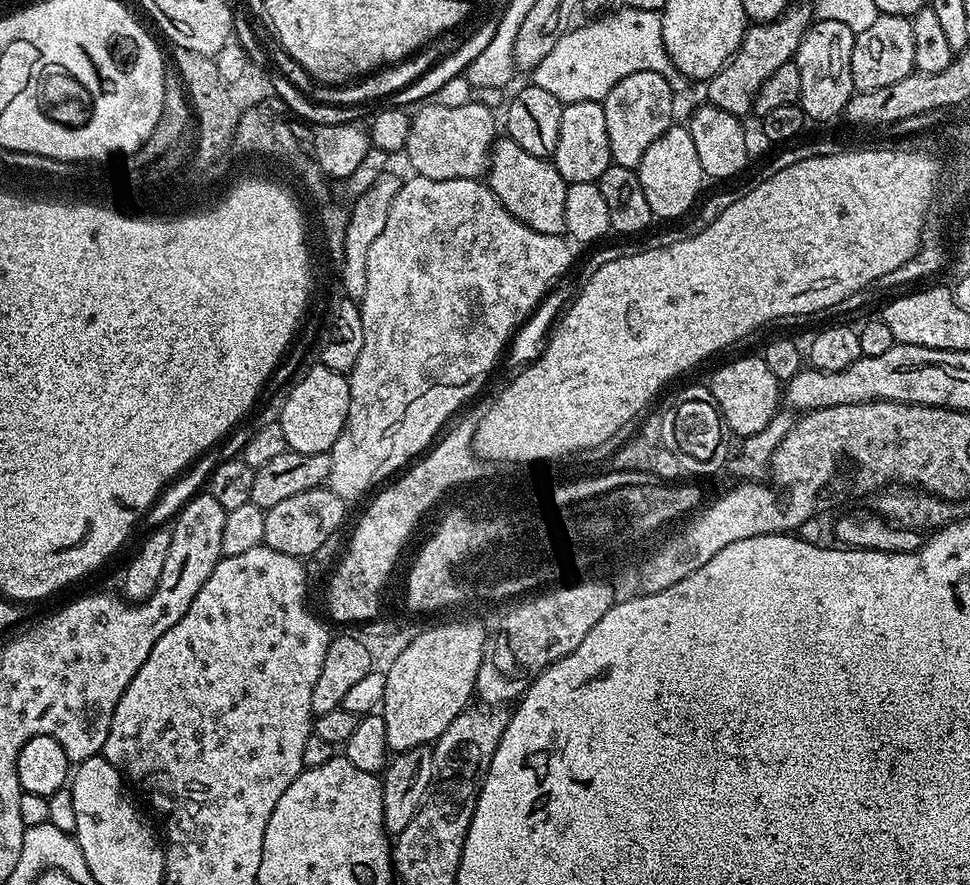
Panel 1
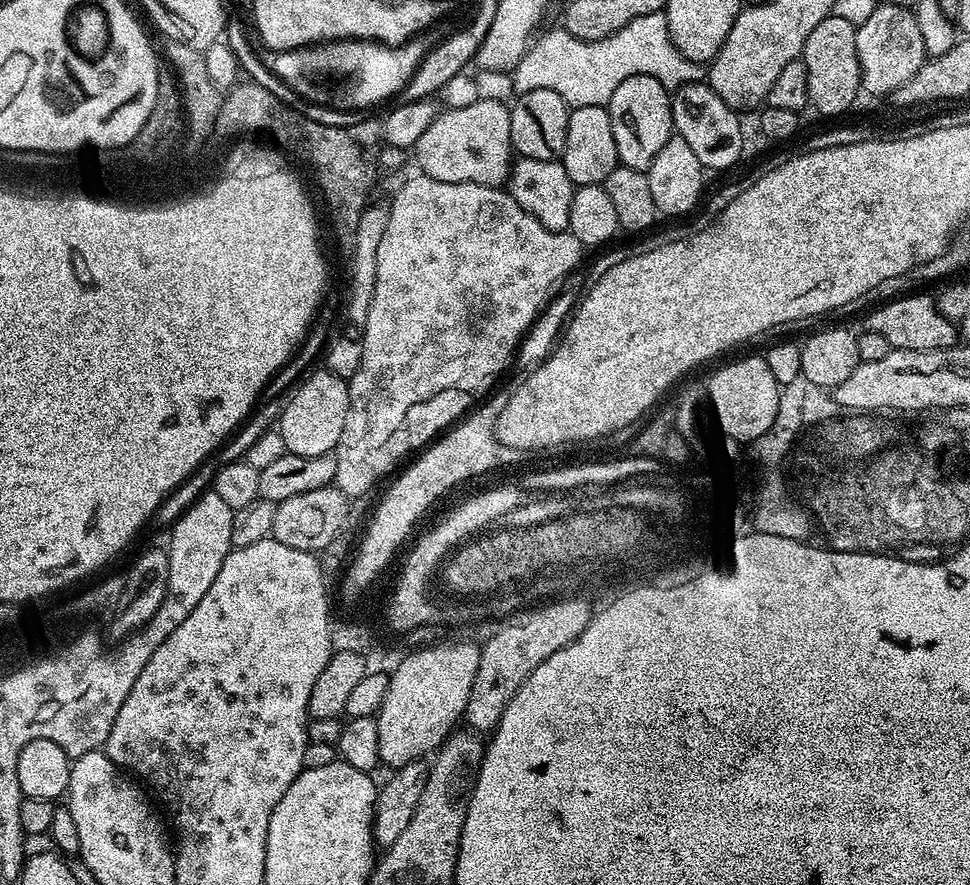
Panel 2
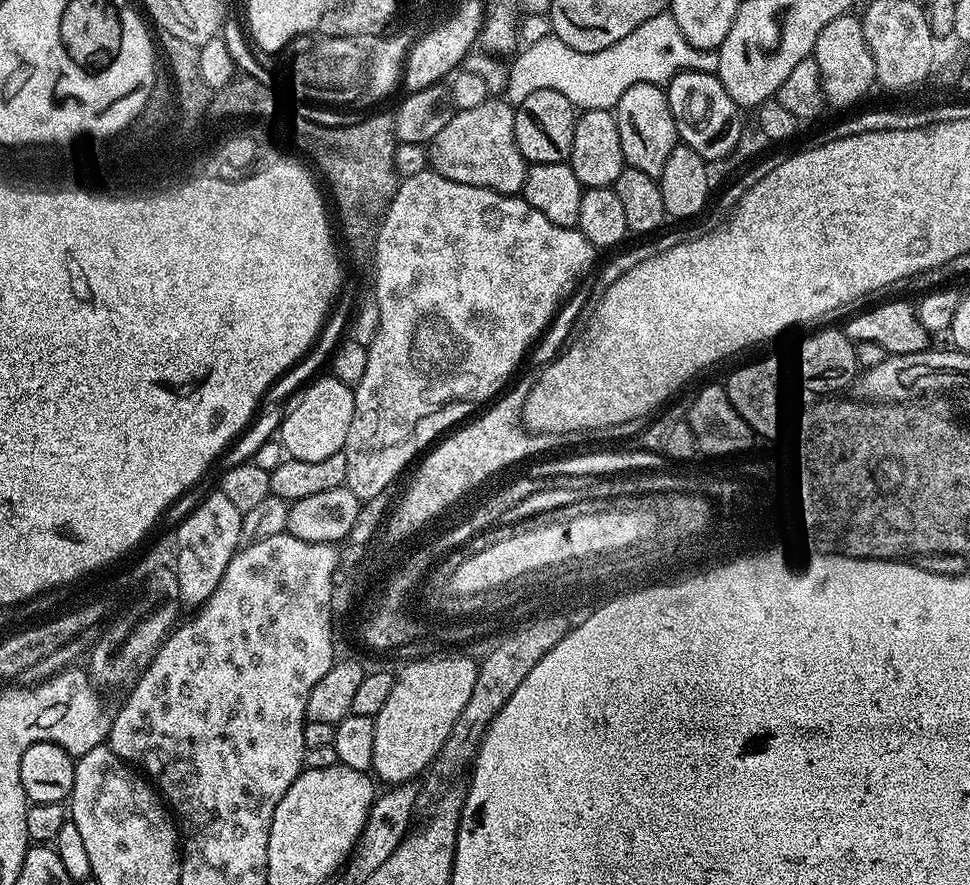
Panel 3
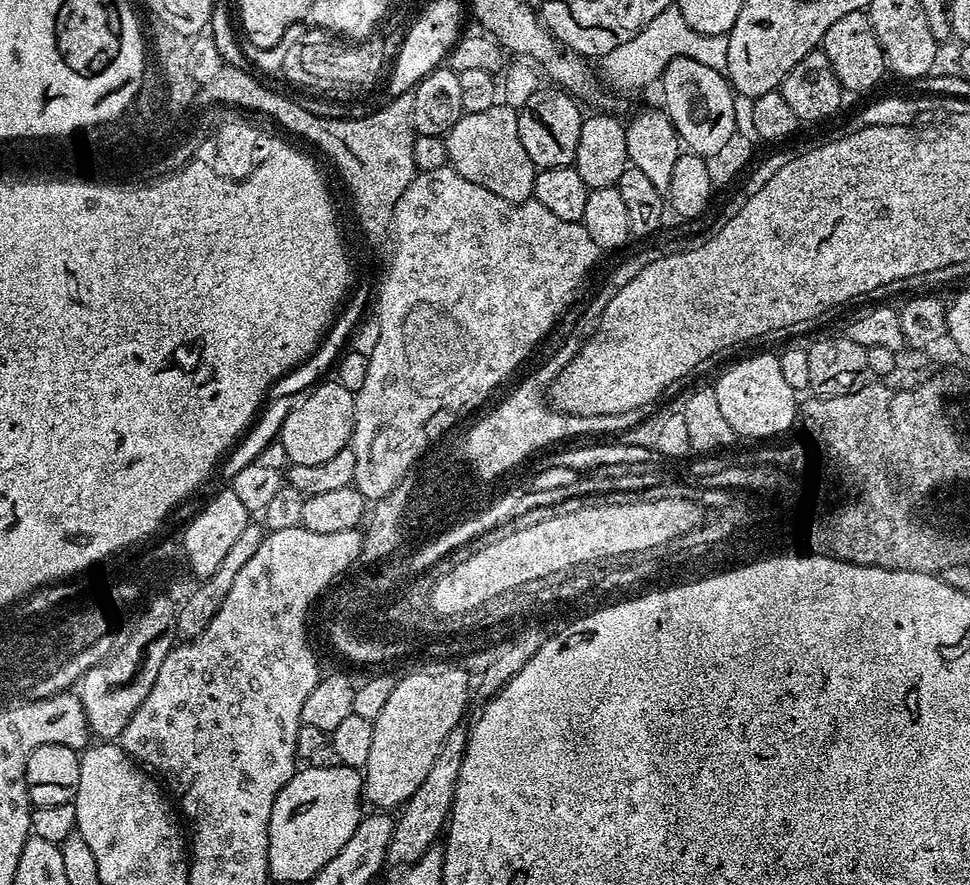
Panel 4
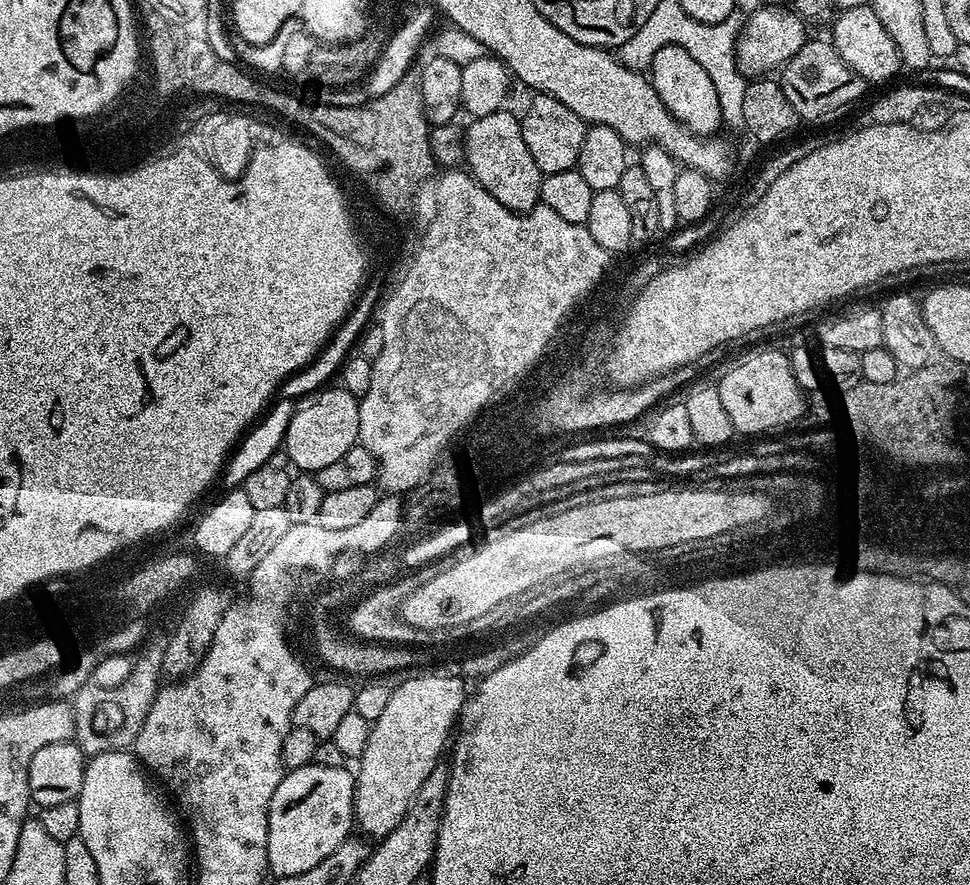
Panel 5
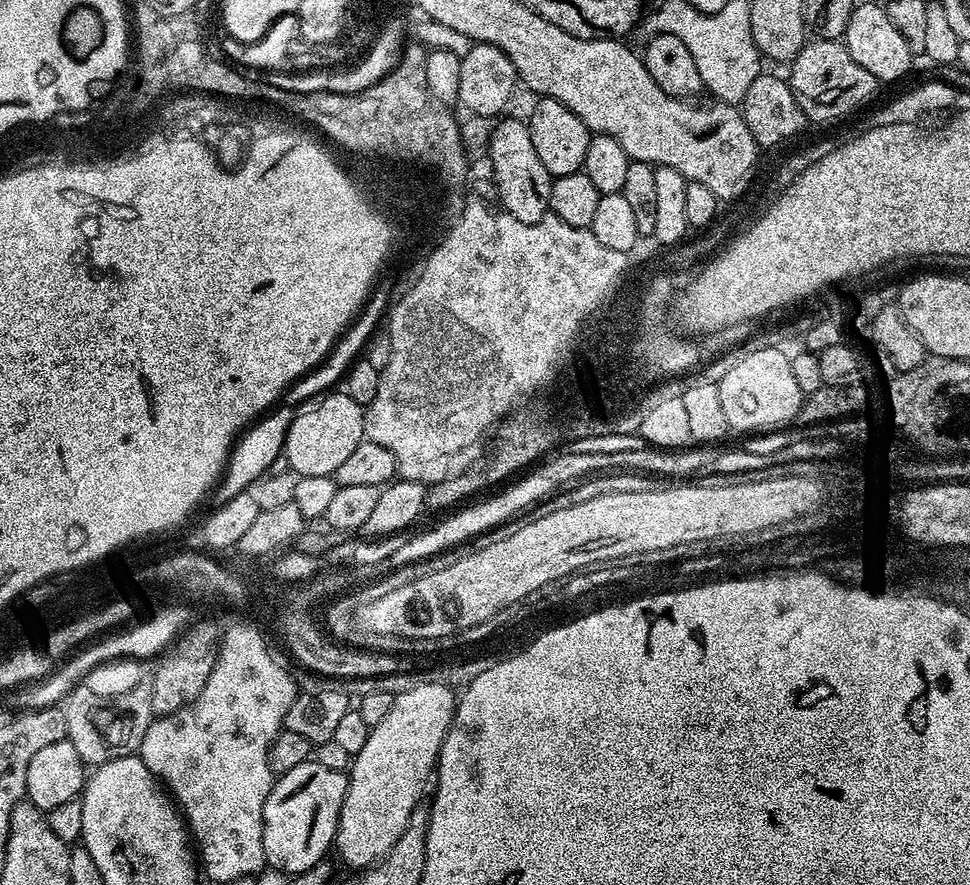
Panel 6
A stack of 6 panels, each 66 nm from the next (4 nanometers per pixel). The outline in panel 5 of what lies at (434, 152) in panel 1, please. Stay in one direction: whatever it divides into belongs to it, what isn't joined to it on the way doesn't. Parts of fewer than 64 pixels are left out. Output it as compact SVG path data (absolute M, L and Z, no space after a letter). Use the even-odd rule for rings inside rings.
M509 110L475 117L464 134L464 164L476 181L511 212L528 212L541 203L542 173L522 138L521 117Z

